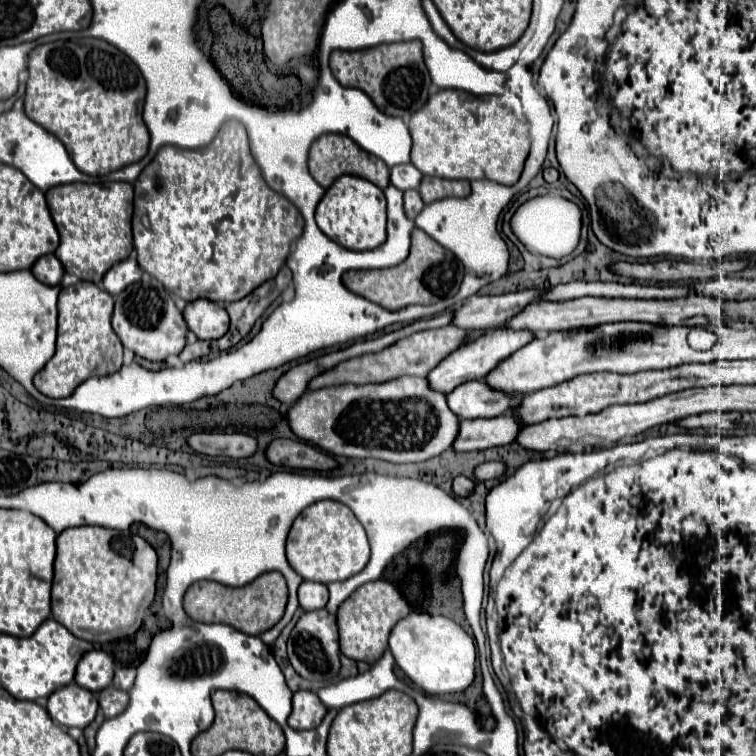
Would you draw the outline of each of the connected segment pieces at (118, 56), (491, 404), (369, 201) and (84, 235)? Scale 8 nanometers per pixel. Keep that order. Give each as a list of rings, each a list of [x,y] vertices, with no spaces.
[[[55,40],[29,52],[25,114],[57,136],[73,164],[89,176],[105,176],[147,154],[149,132],[141,118],[145,84],[139,68],[105,40]]]
[[[473,380],[447,394],[447,406],[459,418],[495,418],[517,406],[521,396],[493,392],[487,384]]]
[[[343,174],[325,192],[315,210],[317,226],[333,242],[349,250],[373,250],[385,242],[385,196],[383,190],[359,176]]]
[[[129,182],[61,184],[49,188],[45,192],[45,198],[61,240],[55,256],[61,260],[67,274],[97,284],[113,264],[125,260],[131,254],[133,186]]]

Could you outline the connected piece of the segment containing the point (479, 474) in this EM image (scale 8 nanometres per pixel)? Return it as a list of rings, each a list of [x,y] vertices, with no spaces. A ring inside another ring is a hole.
[[[485,462],[485,464],[479,464],[473,474],[477,480],[491,480],[491,478],[499,478],[503,472],[505,472],[505,466],[501,462]]]

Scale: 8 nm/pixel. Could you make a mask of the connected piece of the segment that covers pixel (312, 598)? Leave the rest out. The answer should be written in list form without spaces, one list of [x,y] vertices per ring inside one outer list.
[[[303,582],[299,586],[299,606],[303,610],[319,610],[319,608],[325,608],[327,600],[329,600],[327,586],[323,586],[319,582]]]

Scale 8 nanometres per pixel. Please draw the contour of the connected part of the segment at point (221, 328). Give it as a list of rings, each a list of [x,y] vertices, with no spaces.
[[[205,298],[189,302],[183,310],[183,318],[199,340],[221,338],[229,328],[227,310]]]

